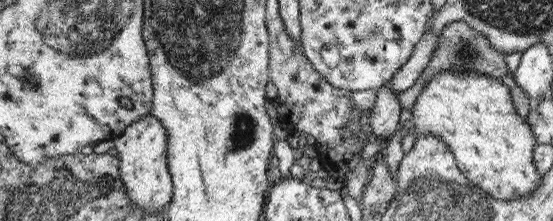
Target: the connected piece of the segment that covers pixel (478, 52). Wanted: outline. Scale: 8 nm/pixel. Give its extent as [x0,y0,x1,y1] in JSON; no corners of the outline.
[398,21,511,110]

